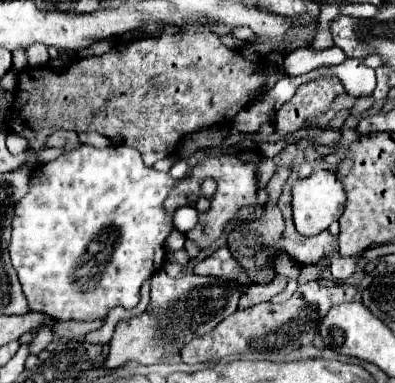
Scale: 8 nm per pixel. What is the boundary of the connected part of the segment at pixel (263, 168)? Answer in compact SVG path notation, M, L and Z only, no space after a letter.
M261 156L259 164L257 164L257 188L265 188L267 182L269 182L269 178L273 176L273 172L275 172L273 160Z

